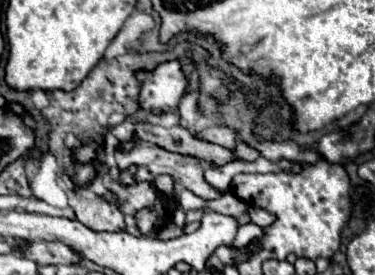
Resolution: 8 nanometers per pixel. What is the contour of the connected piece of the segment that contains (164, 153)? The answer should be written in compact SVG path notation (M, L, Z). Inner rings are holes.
M138 142L128 154L116 152L114 156L116 156L118 168L128 168L130 164L140 166L140 170L136 172L136 180L138 180L138 182L142 182L142 180L154 182L156 176L160 176L160 174L170 174L174 180L178 180L180 184L184 184L188 190L192 190L196 196L200 196L200 198L204 198L204 200L214 200L214 198L220 196L218 190L214 190L210 184L206 184L206 180L204 180L204 176L202 176L202 174L204 174L202 162L196 160L196 158L188 158L188 156L182 156L182 154L172 154L172 152L168 152L168 150L160 148L160 146L150 146L150 144L144 144L144 142Z

